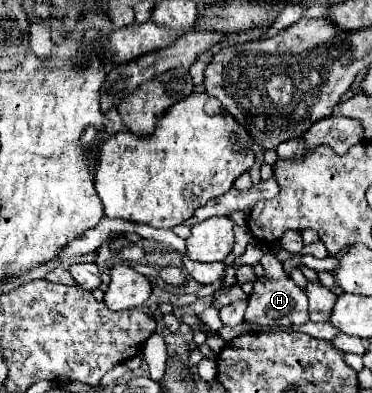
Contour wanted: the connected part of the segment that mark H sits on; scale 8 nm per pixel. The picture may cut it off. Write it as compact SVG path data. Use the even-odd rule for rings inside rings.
M266 253L260 259L260 265L264 267L264 275L256 277L254 281L254 289L250 293L248 299L248 309L246 309L246 321L252 323L260 323L260 325L304 325L310 321L308 315L308 297L304 293L304 289L300 289L292 277L288 277L282 269L282 263Z

